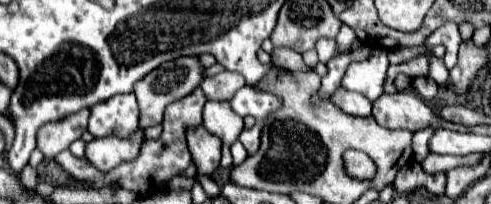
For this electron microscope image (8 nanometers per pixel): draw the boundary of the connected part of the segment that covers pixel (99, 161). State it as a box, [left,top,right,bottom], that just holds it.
[85,128,147,172]

